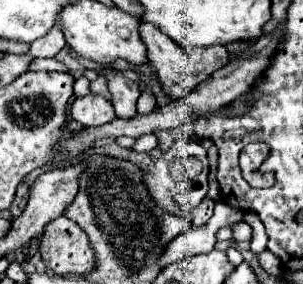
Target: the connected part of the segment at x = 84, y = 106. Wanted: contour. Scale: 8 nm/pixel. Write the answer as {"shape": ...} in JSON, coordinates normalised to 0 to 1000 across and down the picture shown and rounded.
{"shape":[[[287,331],[274,345],[248,345],[234,366],[241,423],[267,430],[281,451],[294,444],[340,444],[380,415],[373,366],[340,338]]]}

